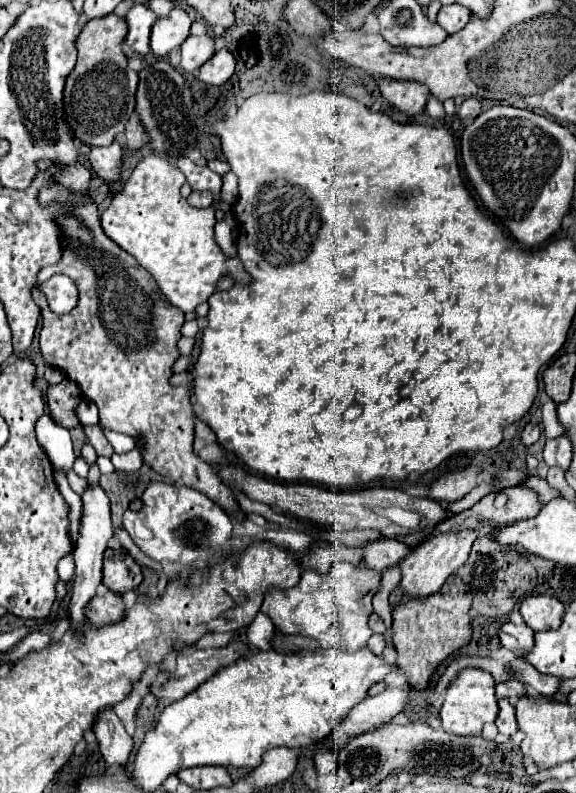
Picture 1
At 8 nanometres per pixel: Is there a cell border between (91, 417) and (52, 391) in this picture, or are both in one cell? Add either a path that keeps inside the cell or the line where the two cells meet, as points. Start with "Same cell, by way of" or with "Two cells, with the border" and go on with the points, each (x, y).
Two cells, with the border (84, 398), (83, 401), (79, 403), (79, 406), (76, 409), (76, 415), (79, 418), (79, 421), (85, 425)

